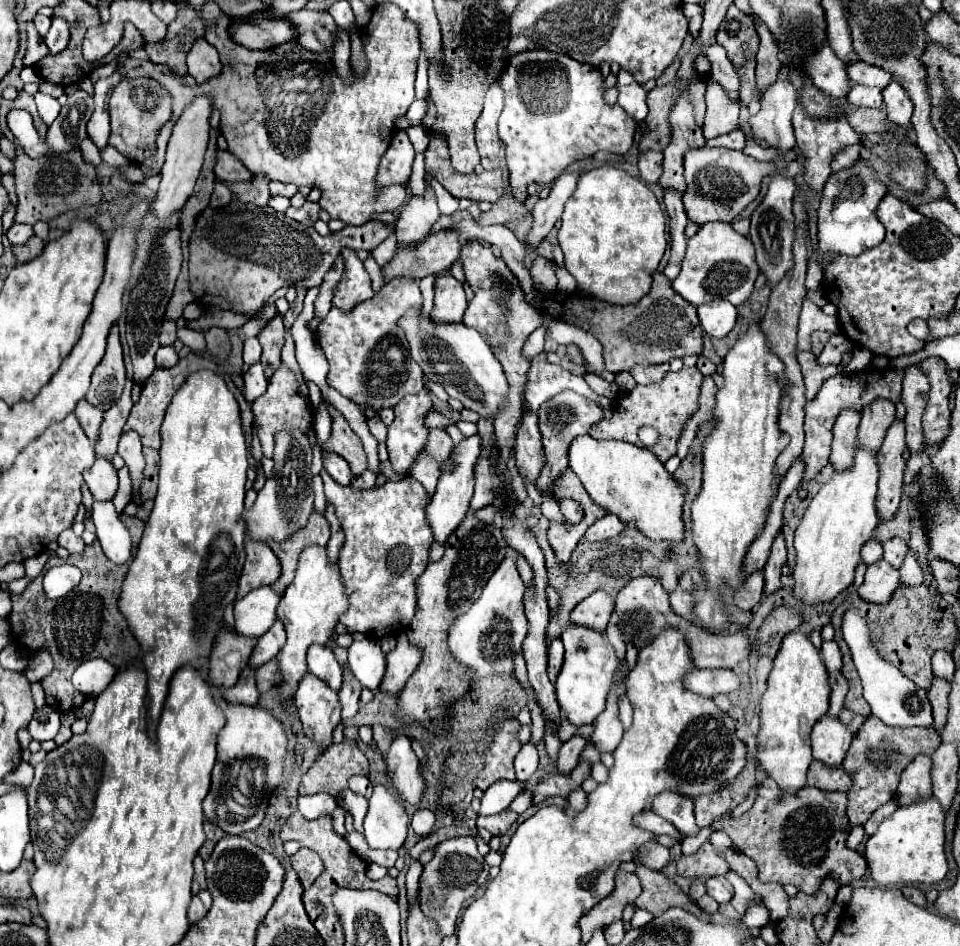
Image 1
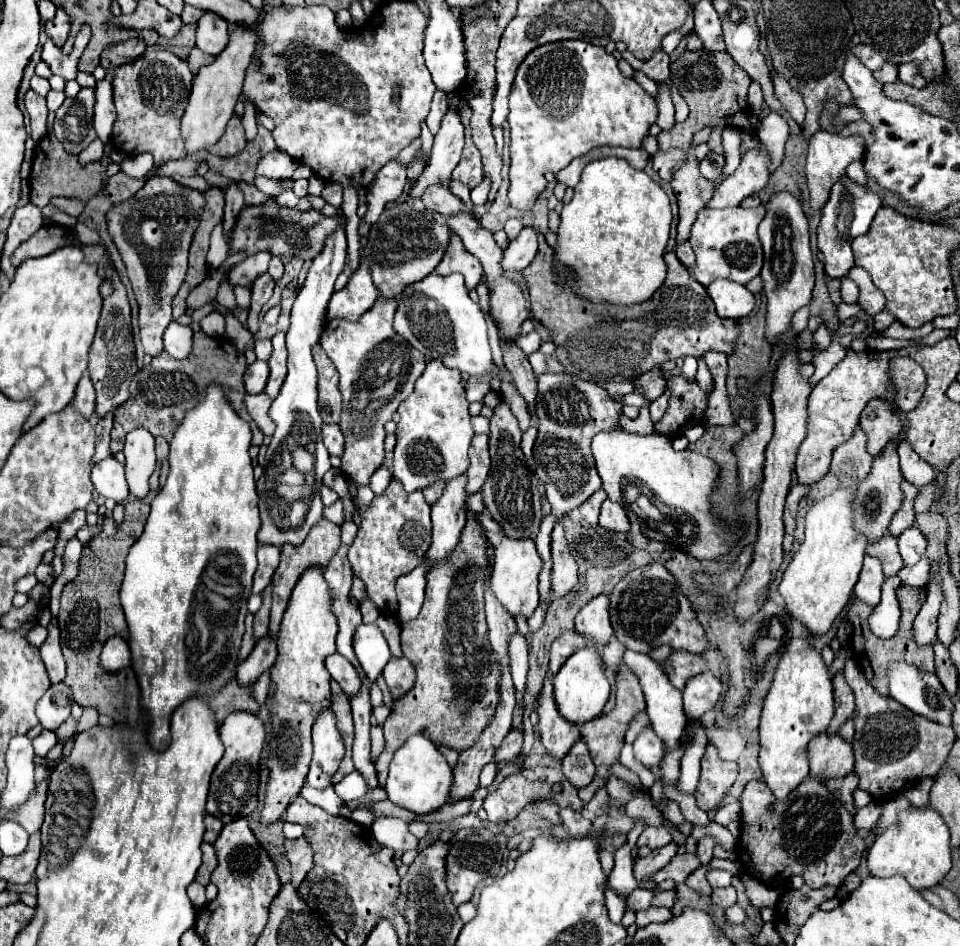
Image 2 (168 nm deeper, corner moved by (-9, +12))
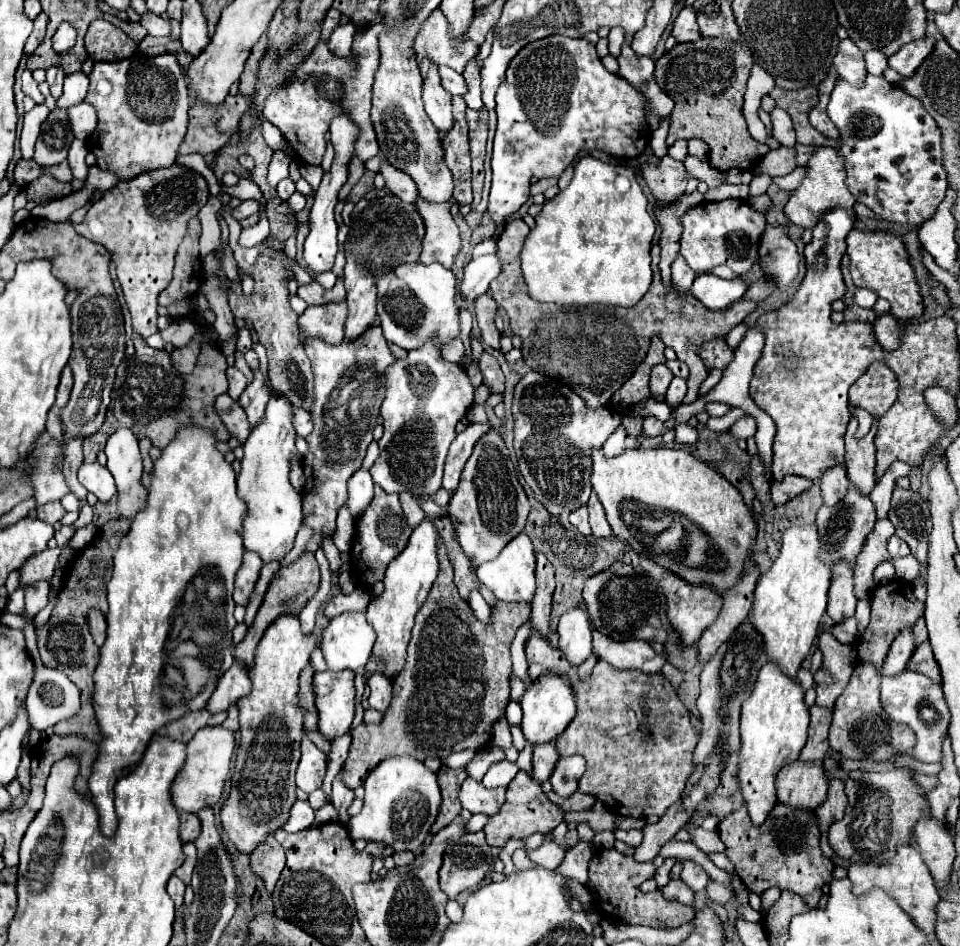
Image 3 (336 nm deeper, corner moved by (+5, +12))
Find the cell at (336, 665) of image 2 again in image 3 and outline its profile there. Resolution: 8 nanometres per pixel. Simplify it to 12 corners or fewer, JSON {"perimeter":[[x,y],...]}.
{"perimeter":[[355,672],[313,676],[317,730],[333,742],[355,716]]}

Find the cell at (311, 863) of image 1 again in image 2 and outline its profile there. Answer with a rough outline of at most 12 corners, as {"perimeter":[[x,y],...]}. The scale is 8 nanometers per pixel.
{"perimeter":[[305,838],[285,840],[293,868],[291,882],[299,888],[315,866],[313,848]]}

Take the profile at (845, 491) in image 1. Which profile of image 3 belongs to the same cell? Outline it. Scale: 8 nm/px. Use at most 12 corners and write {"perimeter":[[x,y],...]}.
{"perimeter":[[815,524],[785,532],[749,622],[789,678],[819,634],[831,566]]}

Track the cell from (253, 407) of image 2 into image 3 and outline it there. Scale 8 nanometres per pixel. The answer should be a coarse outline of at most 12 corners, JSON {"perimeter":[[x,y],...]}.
{"perimeter":[[229,394],[215,398],[215,410],[239,442],[251,434],[241,406]]}

